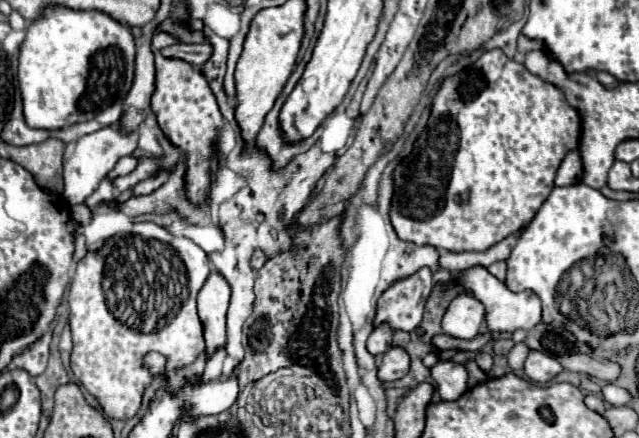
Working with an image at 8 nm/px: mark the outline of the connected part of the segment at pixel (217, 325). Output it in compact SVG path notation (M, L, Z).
M211 270L197 298L199 318L203 322L209 354L213 354L219 346L225 346L225 314L229 308L229 298L229 284L221 274L217 274L217 270Z

